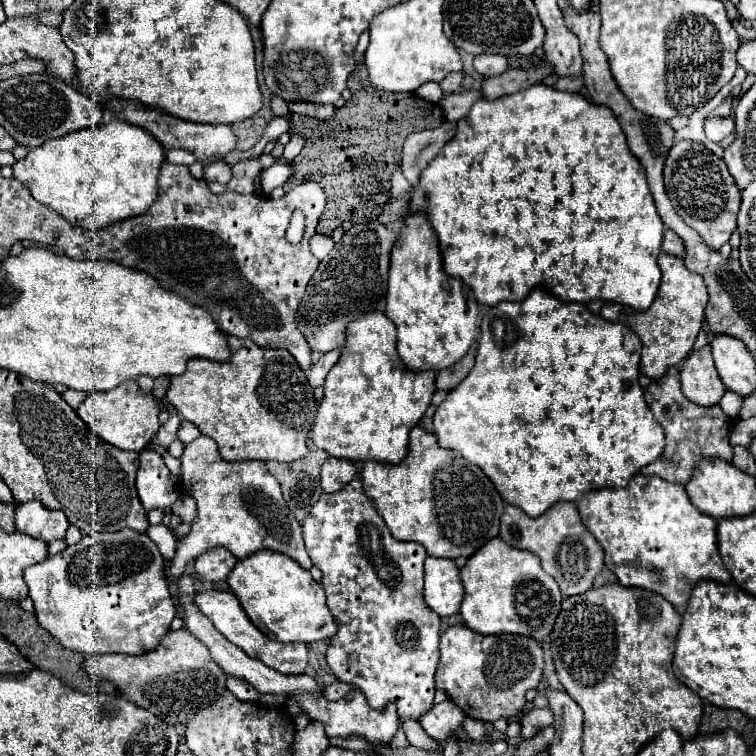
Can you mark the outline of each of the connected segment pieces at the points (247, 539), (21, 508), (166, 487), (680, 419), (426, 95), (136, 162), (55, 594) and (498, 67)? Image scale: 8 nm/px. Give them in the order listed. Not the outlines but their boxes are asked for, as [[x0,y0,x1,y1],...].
[[169,436,313,576],[15,500,69,542],[137,450,179,510],[641,366,733,484],[415,82,443,102],[13,120,165,230],[25,530,175,656],[473,54,509,78]]

